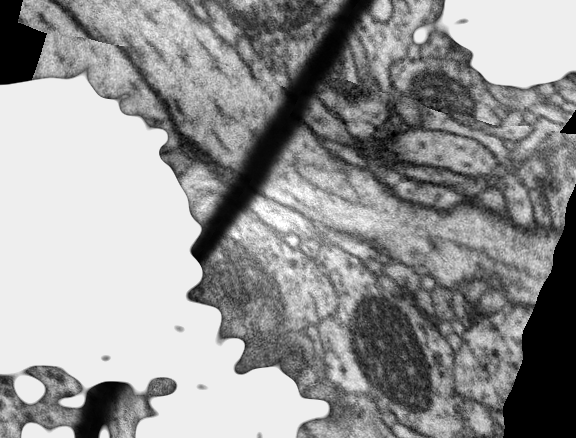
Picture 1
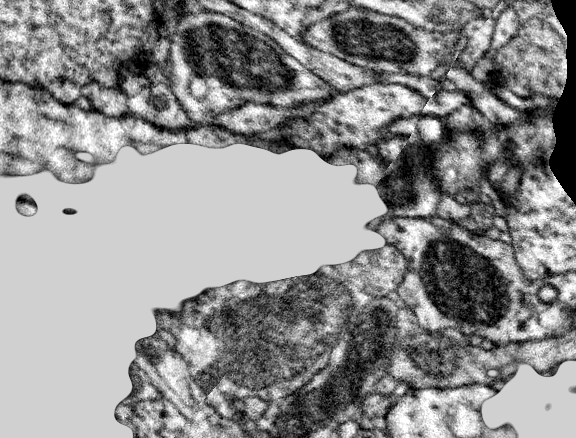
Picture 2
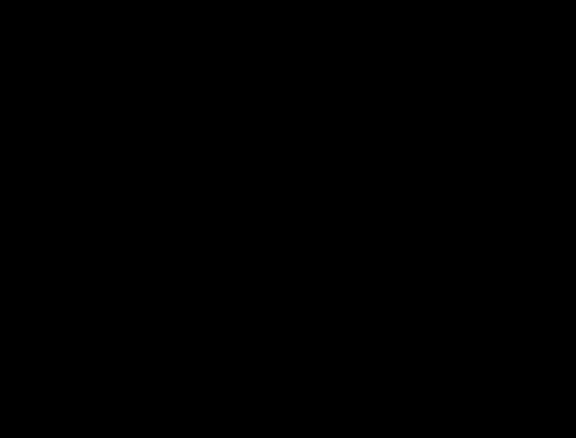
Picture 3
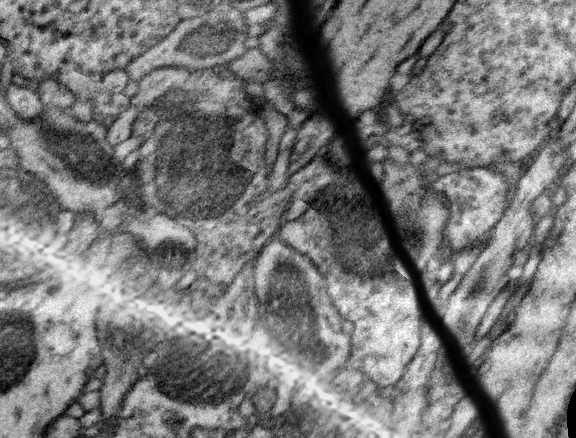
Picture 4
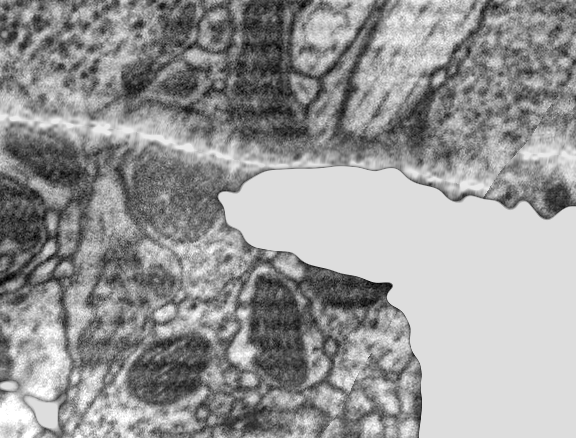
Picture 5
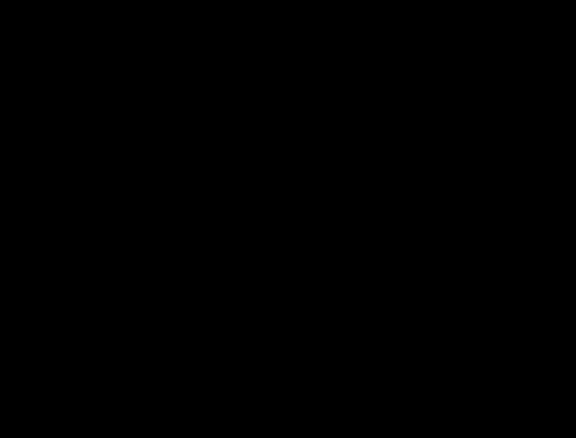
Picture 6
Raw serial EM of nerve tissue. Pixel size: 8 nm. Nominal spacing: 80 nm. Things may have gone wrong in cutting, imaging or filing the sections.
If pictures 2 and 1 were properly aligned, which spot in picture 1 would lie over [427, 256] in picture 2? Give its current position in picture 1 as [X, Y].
[361, 305]

